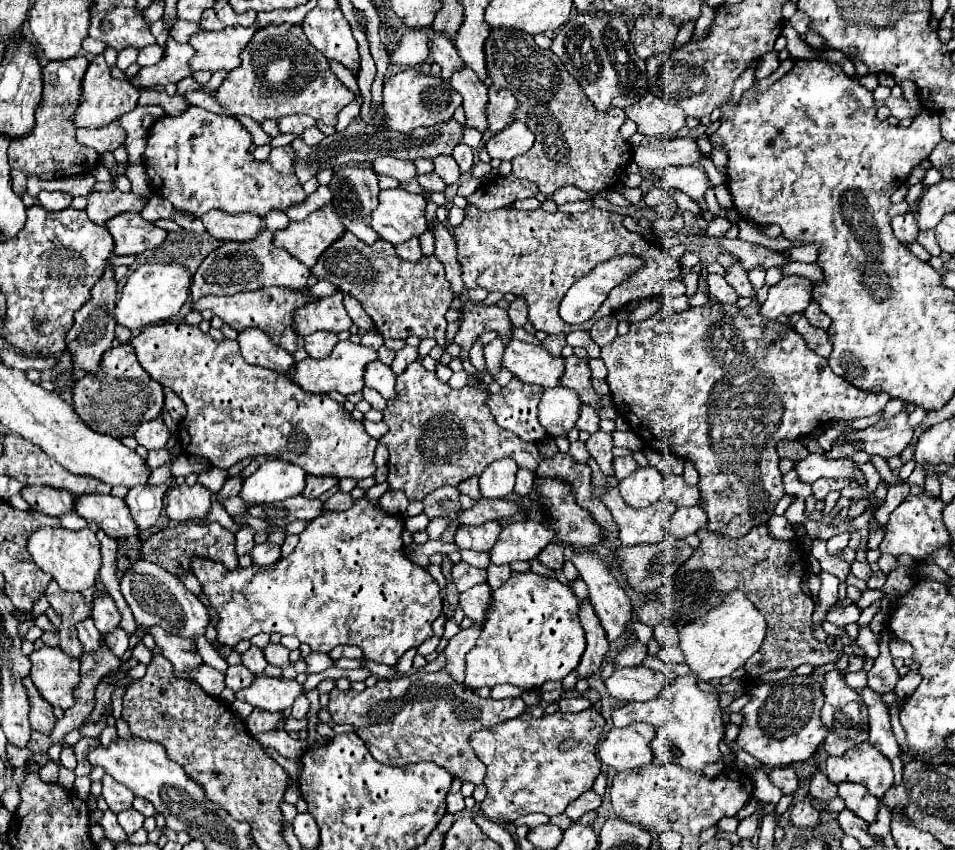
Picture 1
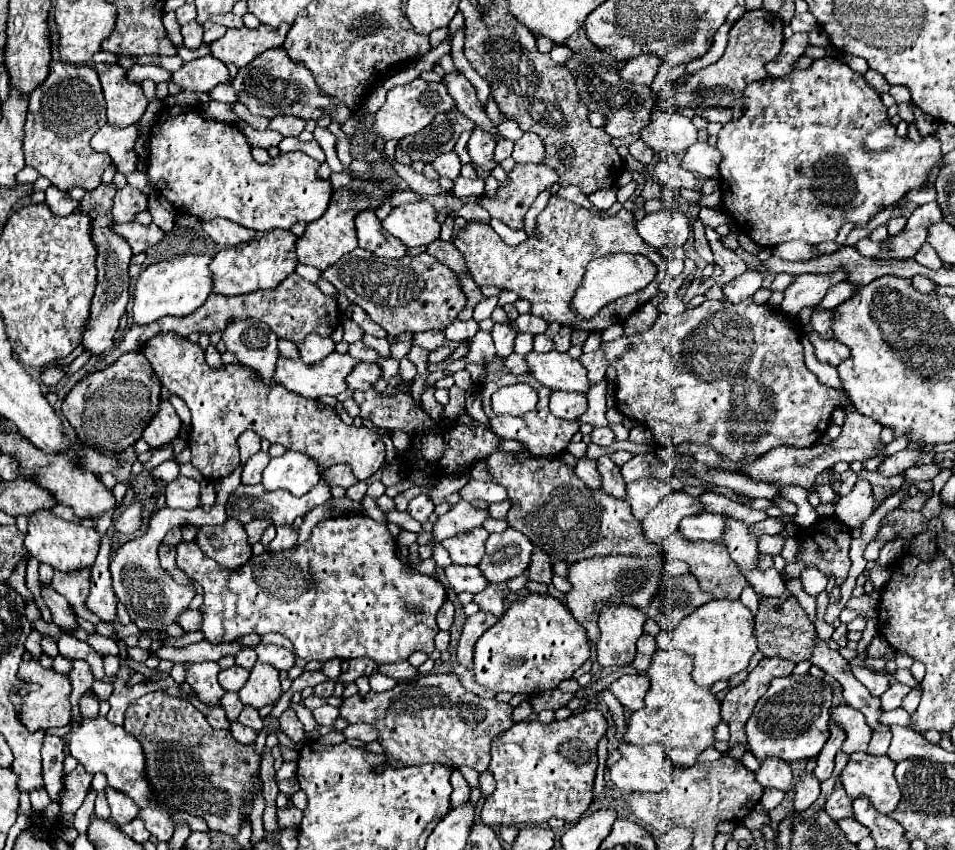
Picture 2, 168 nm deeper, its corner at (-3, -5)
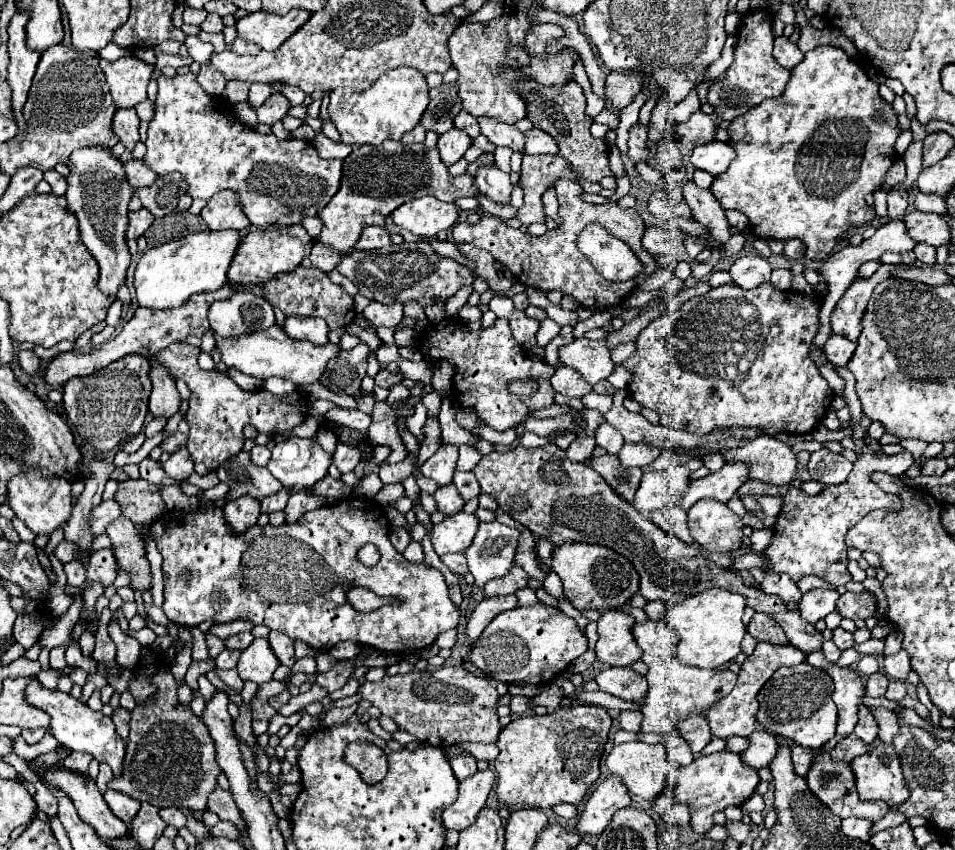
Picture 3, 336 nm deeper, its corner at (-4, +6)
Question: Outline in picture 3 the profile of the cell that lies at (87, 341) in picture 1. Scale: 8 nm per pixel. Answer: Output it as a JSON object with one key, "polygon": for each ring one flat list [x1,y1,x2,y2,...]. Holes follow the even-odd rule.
{"polygon":[[78,149,72,155,70,177,68,177,68,207,78,215,82,243,94,255,100,265,98,289,116,297,120,285,126,283,126,271,130,265,130,251,126,245,128,227,128,201,132,197,132,187,124,181,124,165,110,155,110,149]]}

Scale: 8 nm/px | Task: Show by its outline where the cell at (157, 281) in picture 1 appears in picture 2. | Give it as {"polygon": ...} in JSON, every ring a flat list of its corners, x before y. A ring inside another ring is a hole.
{"polygon":[[185,254,143,268,133,292,135,324,151,324,163,316,187,316,195,312,213,292,213,274,209,270,211,260,211,256,203,254]]}

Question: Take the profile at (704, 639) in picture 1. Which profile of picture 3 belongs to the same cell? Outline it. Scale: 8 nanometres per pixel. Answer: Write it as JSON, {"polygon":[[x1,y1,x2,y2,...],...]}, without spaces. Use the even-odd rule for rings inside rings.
{"polygon":[[708,589,694,597,684,599,668,609,668,625,680,637,678,659,686,665,694,667,720,667,724,663,734,661,734,657,742,651,740,643,746,635,746,627,742,623,744,615,744,595,730,593,724,589]]}

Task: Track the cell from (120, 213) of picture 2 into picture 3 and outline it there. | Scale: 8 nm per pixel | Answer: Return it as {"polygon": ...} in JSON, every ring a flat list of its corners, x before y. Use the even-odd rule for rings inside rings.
{"polygon":[[130,159,126,165,126,179,130,183,130,187,136,191,136,189,142,189,142,187,148,187,156,181,156,175,144,165,144,161,138,161,138,159]]}

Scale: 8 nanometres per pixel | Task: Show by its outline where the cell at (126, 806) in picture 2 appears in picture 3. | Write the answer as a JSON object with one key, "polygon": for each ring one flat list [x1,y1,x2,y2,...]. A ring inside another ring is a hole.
{"polygon":[[108,789,104,793,104,799,108,803,108,807,112,809,112,813,122,819,126,825,130,825,130,821,136,817,138,809,140,809,140,801,120,793,120,791,114,791,114,789]]}

